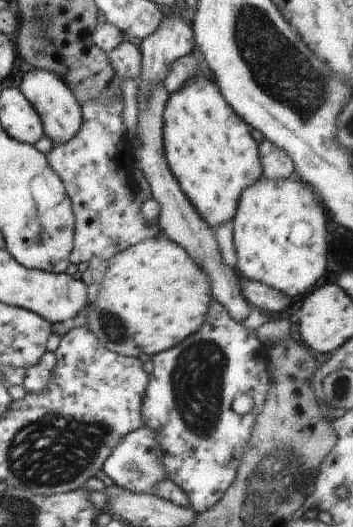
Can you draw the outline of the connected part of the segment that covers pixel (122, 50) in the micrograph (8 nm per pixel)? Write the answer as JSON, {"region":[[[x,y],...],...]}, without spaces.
{"region":[[[123,41],[108,56],[113,69],[122,80],[137,81],[142,70],[142,55],[137,42]]]}

